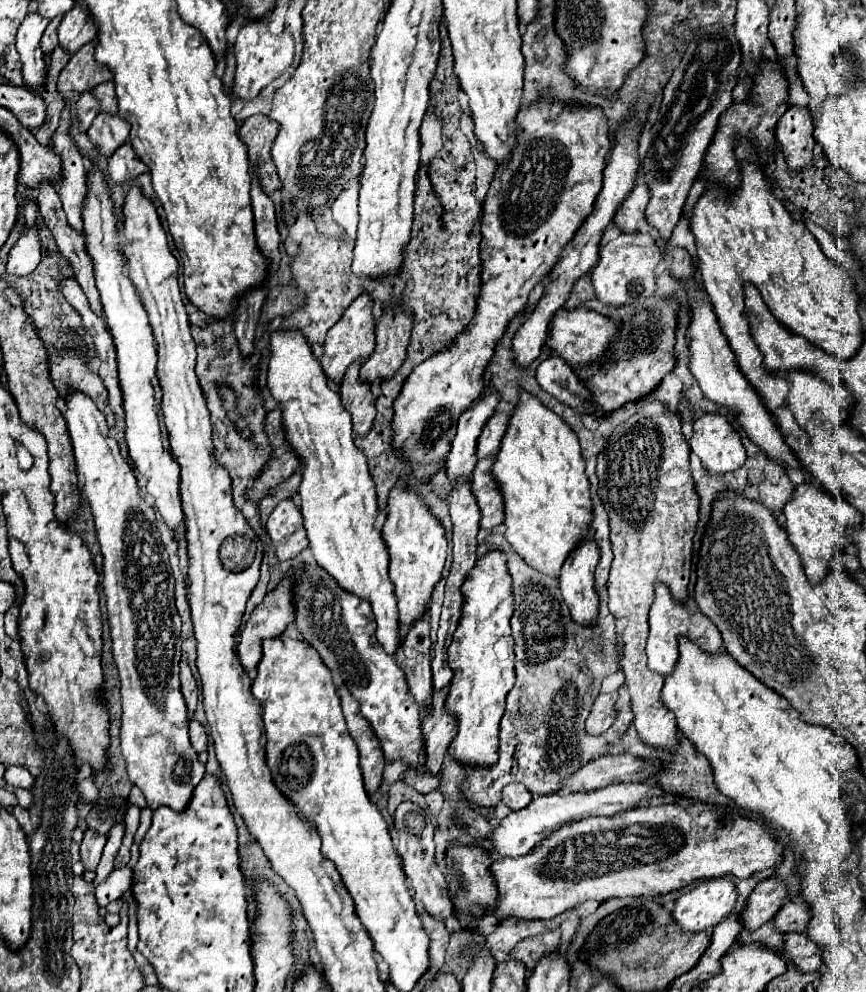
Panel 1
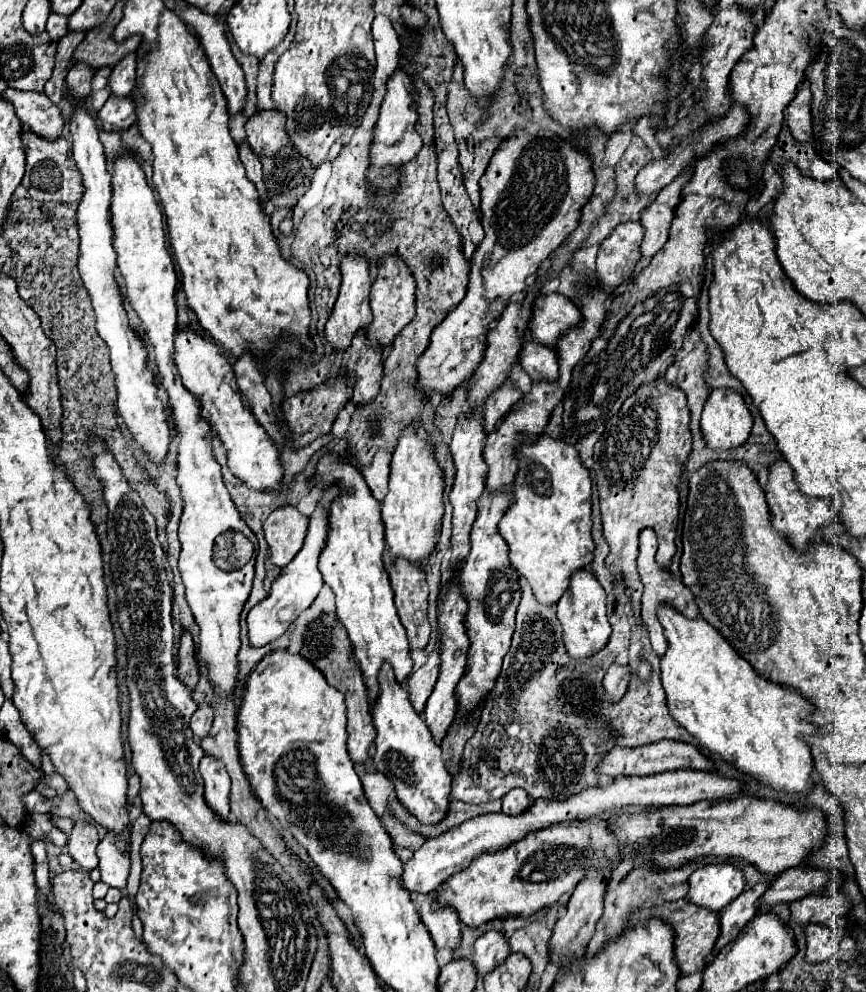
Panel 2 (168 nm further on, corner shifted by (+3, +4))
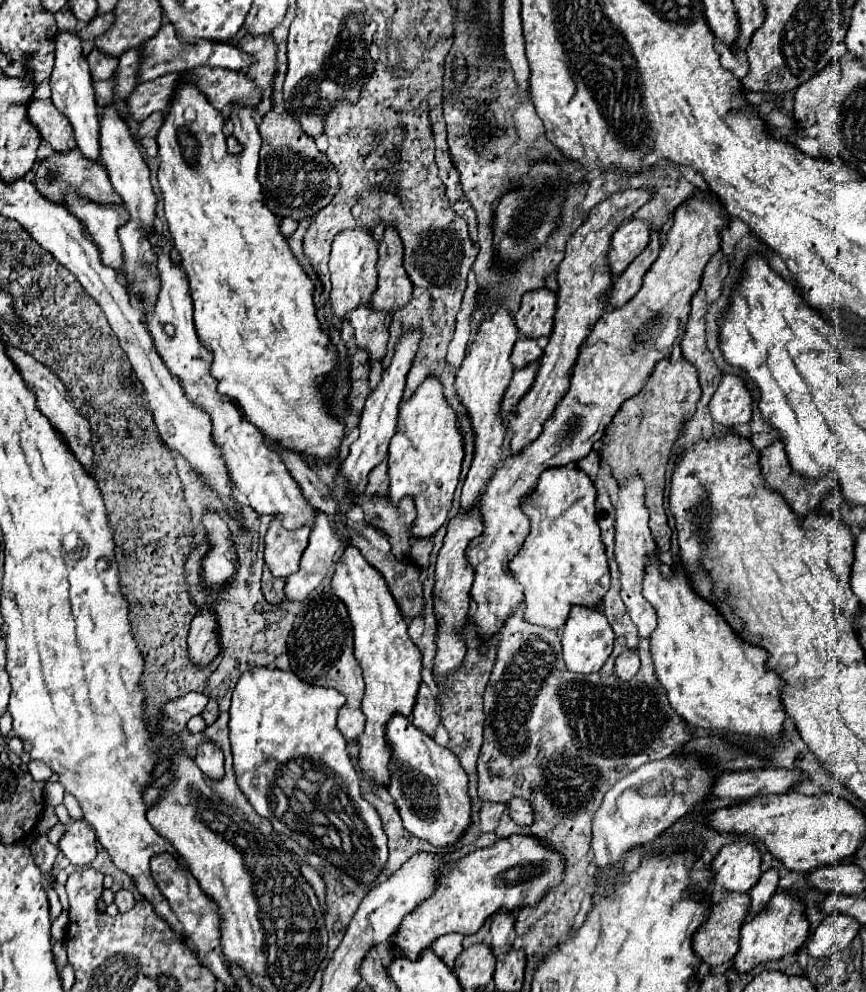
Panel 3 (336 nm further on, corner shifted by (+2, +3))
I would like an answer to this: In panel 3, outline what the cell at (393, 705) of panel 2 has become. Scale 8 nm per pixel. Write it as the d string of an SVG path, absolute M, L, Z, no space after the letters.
M395 715L387 723L387 741L391 743L391 785L389 793L397 801L403 825L415 837L435 847L455 845L471 823L471 801L467 795L467 775L459 759L429 735L415 729L407 717Z

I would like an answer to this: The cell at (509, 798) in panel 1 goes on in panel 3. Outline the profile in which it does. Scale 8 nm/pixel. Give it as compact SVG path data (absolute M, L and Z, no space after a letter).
M521 797L509 801L509 813L517 825L531 825L533 823L533 809L531 809L529 801L525 801Z

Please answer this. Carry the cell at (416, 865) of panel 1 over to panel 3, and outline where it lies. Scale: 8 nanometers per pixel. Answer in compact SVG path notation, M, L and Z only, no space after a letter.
M459 933L443 935L443 937L439 937L439 939L433 943L433 953L435 953L447 967L453 967L457 955L463 951L461 941L463 941L463 935L459 935Z

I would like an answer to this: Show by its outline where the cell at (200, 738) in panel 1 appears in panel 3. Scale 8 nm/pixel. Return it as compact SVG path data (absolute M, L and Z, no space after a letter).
M209 699L207 707L205 707L205 711L203 711L201 715L203 715L203 719L205 719L205 723L207 723L207 725L215 723L215 721L217 721L217 717L219 717L219 705L217 705L217 701L215 701L215 699Z

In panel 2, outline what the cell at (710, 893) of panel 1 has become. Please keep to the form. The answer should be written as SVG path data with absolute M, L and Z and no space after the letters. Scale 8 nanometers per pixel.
M710 864L688 880L686 900L710 912L722 912L744 890L742 870L732 864Z

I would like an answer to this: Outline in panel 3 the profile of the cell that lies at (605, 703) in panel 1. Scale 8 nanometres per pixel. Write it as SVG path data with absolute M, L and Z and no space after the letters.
M635 649L623 651L615 661L615 673L621 679L631 679L637 673L637 669L639 669L639 655Z

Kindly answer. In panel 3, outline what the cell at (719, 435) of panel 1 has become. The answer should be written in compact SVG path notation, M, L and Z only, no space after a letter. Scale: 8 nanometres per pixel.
M723 375L719 389L715 391L709 409L717 423L733 427L737 423L751 421L751 391L737 375Z

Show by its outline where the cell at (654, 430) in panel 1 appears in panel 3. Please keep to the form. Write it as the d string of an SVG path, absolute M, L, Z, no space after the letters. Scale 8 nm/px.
M661 359L651 377L647 379L645 387L627 399L619 413L613 417L611 425L605 429L605 445L603 455L607 463L611 465L611 473L615 479L623 479L625 475L639 473L645 479L647 495L645 505L649 509L649 529L657 541L657 547L661 551L669 551L669 539L671 529L667 525L667 515L663 509L663 489L665 489L665 467L669 461L671 447L683 427L683 423L693 415L695 403L701 397L699 387L699 375L693 363L687 359L677 359L671 363L671 359Z

